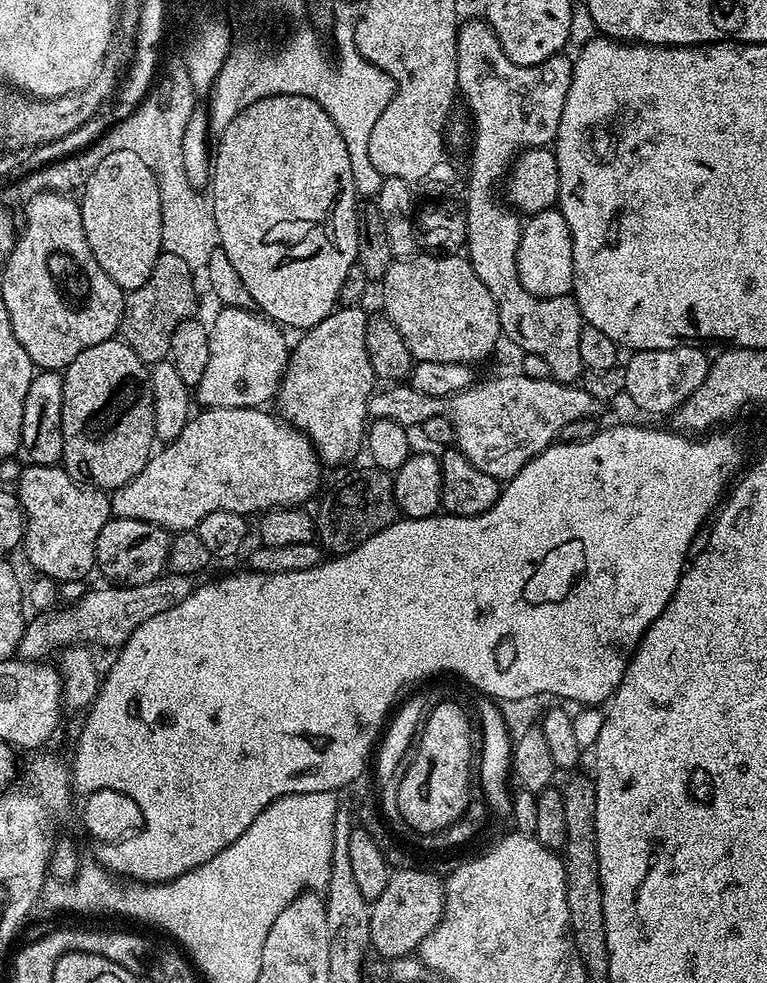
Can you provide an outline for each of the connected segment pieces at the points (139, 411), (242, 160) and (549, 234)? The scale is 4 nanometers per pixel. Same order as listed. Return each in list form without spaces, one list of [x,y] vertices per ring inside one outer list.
[[[113,338],[82,350],[74,362],[63,369],[62,386],[62,467],[80,484],[101,490],[121,488],[146,466],[154,451],[154,398],[148,373],[149,365],[130,350],[123,339]]]
[[[282,94],[255,100],[253,104],[246,106],[246,110],[242,110],[242,114],[238,114],[238,118],[234,118],[234,122],[230,122],[230,126],[226,126],[224,131],[219,133],[218,140],[220,145],[217,148],[215,145],[212,162],[210,197],[213,202],[214,218],[217,219],[220,249],[224,251],[226,258],[230,258],[238,278],[242,278],[242,286],[246,286],[253,305],[267,319],[288,330],[313,328],[337,307],[342,282],[346,282],[346,274],[350,274],[350,270],[356,267],[358,254],[358,218],[356,217],[358,197],[354,190],[354,174],[350,170],[350,150],[346,150],[346,142],[342,142],[342,134],[338,134],[338,126],[334,126],[330,114],[322,110],[317,100],[298,94]]]
[[[559,207],[533,212],[523,221],[518,242],[518,278],[530,294],[542,298],[567,296],[572,290],[574,274],[574,250],[570,238],[570,226],[562,218]]]

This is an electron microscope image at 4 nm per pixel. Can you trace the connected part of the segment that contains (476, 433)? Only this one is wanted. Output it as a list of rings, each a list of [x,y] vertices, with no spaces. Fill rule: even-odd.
[[[523,374],[516,376],[496,376],[493,380],[474,382],[466,390],[455,392],[447,397],[446,417],[452,424],[455,447],[482,474],[490,474],[496,480],[507,482],[526,466],[542,450],[557,443],[560,431],[570,422],[590,420],[601,414],[602,402],[594,398],[583,386],[576,384],[560,384],[557,380],[535,380]]]

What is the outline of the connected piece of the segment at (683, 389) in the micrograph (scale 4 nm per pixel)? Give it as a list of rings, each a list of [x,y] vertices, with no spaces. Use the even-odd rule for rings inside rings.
[[[679,344],[676,348],[666,350],[633,351],[628,364],[623,365],[624,390],[623,395],[632,399],[636,408],[649,412],[652,416],[660,416],[675,412],[698,386],[702,386],[702,378],[706,378],[710,363],[709,353],[704,353],[700,346]]]

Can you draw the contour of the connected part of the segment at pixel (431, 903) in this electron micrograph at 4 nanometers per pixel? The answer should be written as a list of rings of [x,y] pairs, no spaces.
[[[404,868],[391,871],[382,894],[370,907],[370,946],[387,961],[415,953],[433,932],[444,913],[445,894],[441,877],[426,870]]]

